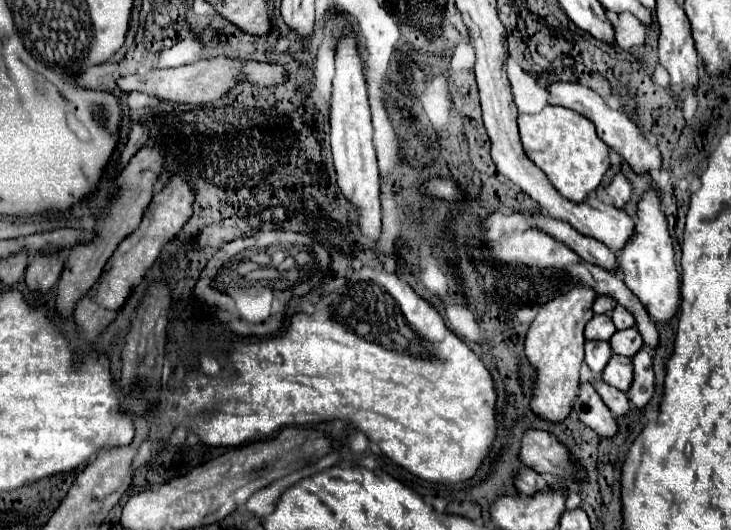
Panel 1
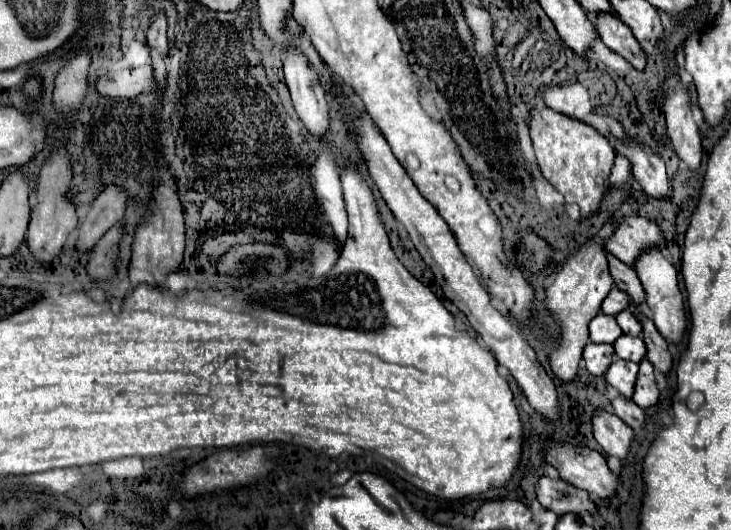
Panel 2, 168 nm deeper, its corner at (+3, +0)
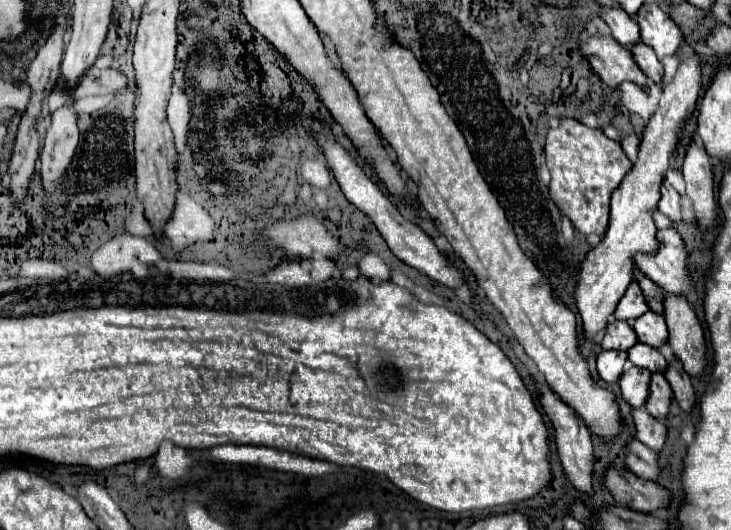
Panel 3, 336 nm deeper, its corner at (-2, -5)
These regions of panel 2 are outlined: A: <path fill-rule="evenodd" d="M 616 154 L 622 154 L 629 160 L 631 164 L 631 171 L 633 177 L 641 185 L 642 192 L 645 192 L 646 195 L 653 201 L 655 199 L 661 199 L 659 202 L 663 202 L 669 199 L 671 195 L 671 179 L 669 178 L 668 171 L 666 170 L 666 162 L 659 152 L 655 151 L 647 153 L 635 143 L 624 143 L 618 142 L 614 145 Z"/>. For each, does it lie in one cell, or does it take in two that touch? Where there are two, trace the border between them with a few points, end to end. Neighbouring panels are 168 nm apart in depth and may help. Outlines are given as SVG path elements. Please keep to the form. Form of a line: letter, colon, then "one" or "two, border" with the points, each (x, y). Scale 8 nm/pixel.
A: one

